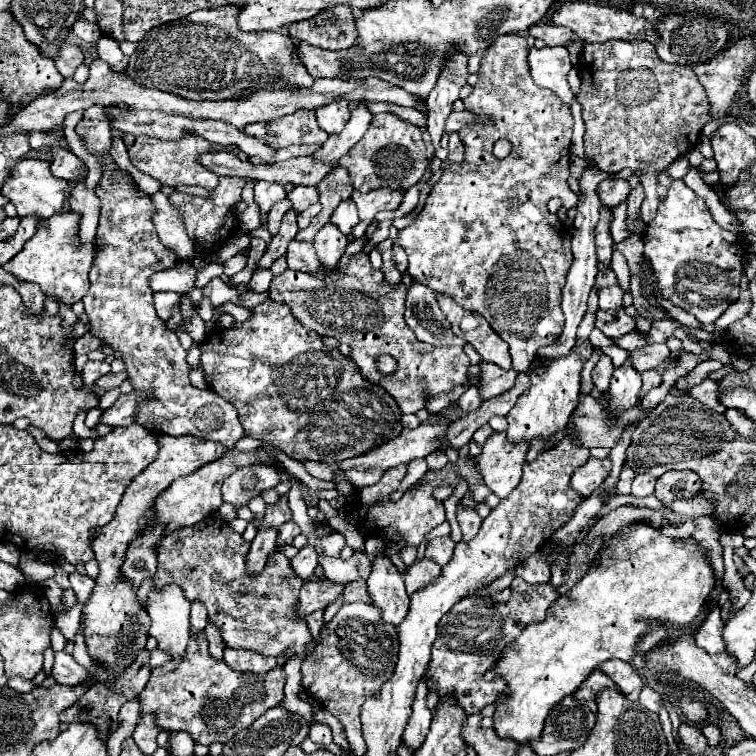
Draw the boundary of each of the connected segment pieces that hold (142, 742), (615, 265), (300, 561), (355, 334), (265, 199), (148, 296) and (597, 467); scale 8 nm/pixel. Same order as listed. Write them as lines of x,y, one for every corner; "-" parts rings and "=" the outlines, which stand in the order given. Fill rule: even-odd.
150,713
150,715
144,715
138,719
136,723
136,731
132,735
132,739
136,741
138,749
146,755
152,755
156,749
158,749
158,743
156,743
156,737
162,729
156,725
156,717
=
614,251
614,255
612,255
612,271
618,279
618,287
628,293
630,291
630,271
628,271
624,255
618,251
=
306,543
300,549
300,553
292,559
292,567
296,569
296,573
298,573
298,577
302,581
308,581
308,577
316,569
316,565
318,565
318,553
316,553
316,549
310,543
=
360,251
356,255
350,257
350,263
346,265
346,271
342,275
342,279
332,281
332,279
320,279
320,277
312,277
312,273
302,273
302,271
290,271
286,269
280,275
274,275
270,289
268,289
268,297
284,303
290,307
294,319
316,331
320,337
334,337
340,343
346,343
352,347
352,357
356,367
360,369
362,377
366,381
370,381
372,385
378,385
382,389
386,389
386,393
390,393
394,397
394,401
398,403
402,413
416,413
420,409
426,407
428,397
434,397
442,391
450,391
456,385
468,385
468,355
464,353
462,347
434,347
428,343
422,343
414,337
412,329
408,329
408,325
404,323
404,301
406,301
406,291
408,287
404,283
400,285
390,285
382,271
376,271
370,261
368,261
368,253
-
388,353
398,361
398,371
394,375
380,375
376,369
376,359
=
258,181
254,185
254,201
258,203
258,207
262,211
262,219
268,215
270,207
284,197
286,197
286,191
284,191
282,185
274,185
274,183
268,183
268,181
=
106,171
96,187
96,193
102,201
102,213
100,213
100,225
96,231
96,245
98,255
90,269
90,289
82,297
82,303
86,307
86,313
90,317
90,333
104,339
114,351
122,353
128,379
134,389
138,391
152,391
154,399
148,403
142,403
138,409
136,423
150,429
154,435
192,435
200,441
216,441
224,445
226,449
234,449
236,441
244,437
244,429
238,421
234,405
230,405
226,399
218,397
218,393
210,389
196,389
190,379
188,371
190,365
186,361
186,351
182,349
178,337
174,331
166,327
166,323
156,315
154,301
152,301
152,289
150,289
150,275
156,271
164,271
176,265
176,257
160,243
156,229
152,225
152,213
154,205
148,199
146,193
138,193
136,187
130,183
130,179
122,181
122,185
114,185
110,189
110,181
106,181
=
590,457
588,463
582,469
574,471
570,485
582,497
590,497
600,487
600,483
608,477
610,467
612,467
610,459
594,459
594,457

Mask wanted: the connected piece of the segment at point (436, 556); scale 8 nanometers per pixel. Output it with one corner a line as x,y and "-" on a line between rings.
438,537
438,539
432,539
426,547
426,559
438,563
438,565
446,565
450,559
452,559
452,553
454,553
454,541
452,537

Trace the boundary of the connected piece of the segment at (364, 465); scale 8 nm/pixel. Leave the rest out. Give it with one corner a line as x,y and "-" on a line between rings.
440,417
440,419
436,419
436,421
422,423
422,425
416,427
416,429
402,429
402,433
400,433
396,439
392,439
392,441
388,441
388,443
376,447
376,449
370,449
368,453
364,453
364,455
360,455
360,457
336,461
334,465
326,465
326,463
320,463
320,461
308,461
308,459
306,459
306,461
300,461
300,463
302,463
304,469
306,469
312,477
316,477
316,479
334,481
334,479
336,479
336,473
340,471
342,477
344,477
344,481
348,481
348,483
350,483
352,487
356,487
356,489
362,489
362,487
368,487
368,485
378,483
380,477
382,477
388,469
398,467
398,465
406,465
406,463
410,463
410,461
416,459
416,457
426,457
426,455
430,455
430,451
434,451
436,445
438,445
436,439
446,431
448,425
450,425
450,421

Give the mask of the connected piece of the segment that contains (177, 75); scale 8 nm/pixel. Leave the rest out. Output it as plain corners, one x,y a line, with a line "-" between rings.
236,5
194,11
178,21
146,33
130,57
126,73
148,89
160,89
192,101
230,99
246,87
268,87
274,77
286,77
292,85
310,87
314,79
294,55
292,37
276,31
244,33
238,29

